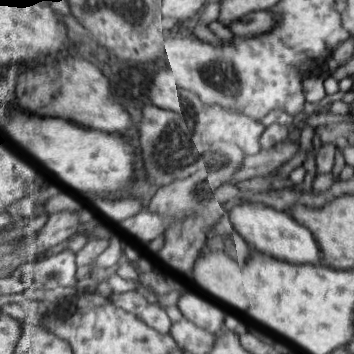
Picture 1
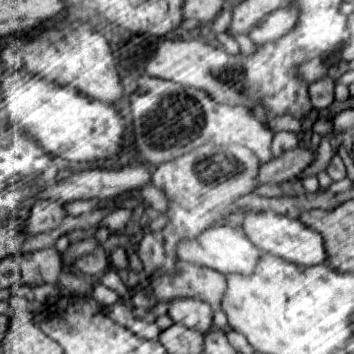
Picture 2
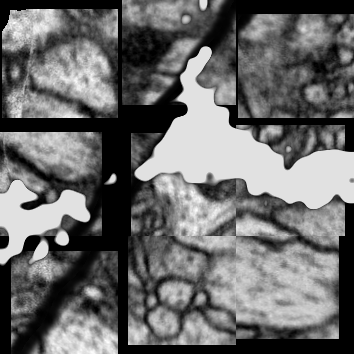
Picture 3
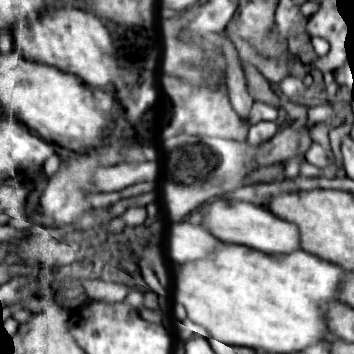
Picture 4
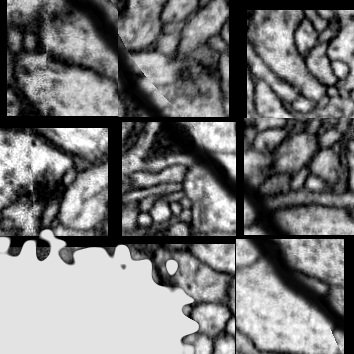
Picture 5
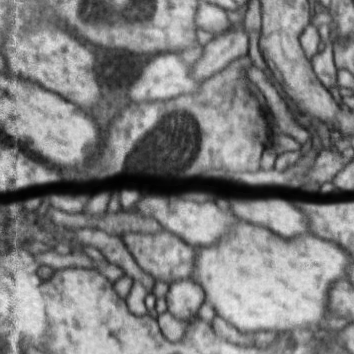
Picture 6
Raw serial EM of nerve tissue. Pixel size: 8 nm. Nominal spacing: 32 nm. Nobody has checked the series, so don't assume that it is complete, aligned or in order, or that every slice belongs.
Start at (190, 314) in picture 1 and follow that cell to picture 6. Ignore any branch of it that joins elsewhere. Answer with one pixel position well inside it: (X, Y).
(184, 298)

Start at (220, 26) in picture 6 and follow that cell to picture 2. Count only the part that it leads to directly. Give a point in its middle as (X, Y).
(203, 6)

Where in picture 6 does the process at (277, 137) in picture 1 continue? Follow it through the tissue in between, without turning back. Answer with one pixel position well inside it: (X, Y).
(287, 160)

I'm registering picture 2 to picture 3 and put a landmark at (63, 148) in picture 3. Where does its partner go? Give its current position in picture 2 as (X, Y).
(74, 126)

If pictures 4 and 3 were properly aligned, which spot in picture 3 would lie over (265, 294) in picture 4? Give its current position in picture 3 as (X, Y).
(265, 276)

